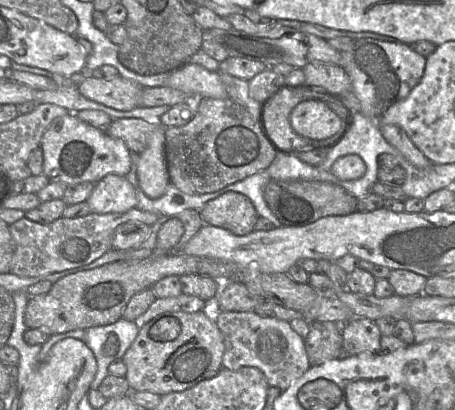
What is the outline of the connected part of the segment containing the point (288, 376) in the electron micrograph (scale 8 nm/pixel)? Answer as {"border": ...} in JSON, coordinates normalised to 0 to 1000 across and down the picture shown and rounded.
{"border":[[[477,759],[470,771],[495,844],[488,898],[560,895],[578,907],[591,941],[629,951],[684,895],[668,827],[633,783],[578,773],[560,761]]]}

